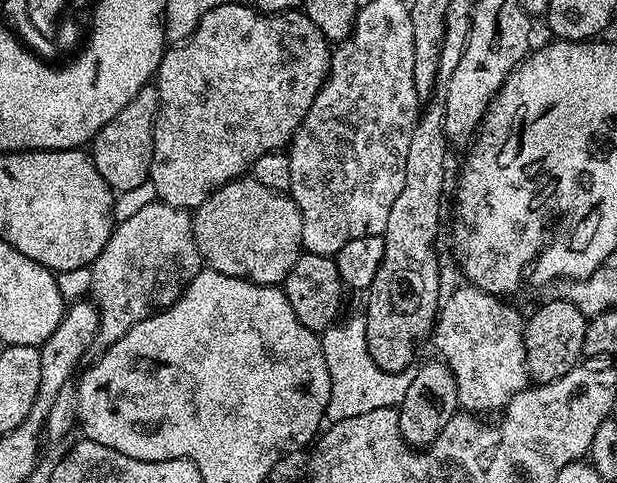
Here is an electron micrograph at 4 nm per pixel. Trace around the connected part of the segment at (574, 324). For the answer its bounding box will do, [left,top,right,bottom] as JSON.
[524,299,588,385]

